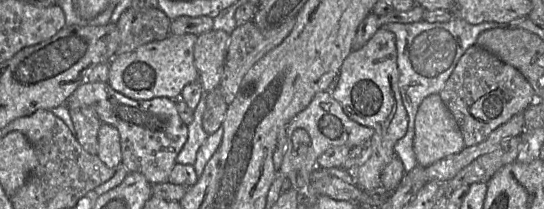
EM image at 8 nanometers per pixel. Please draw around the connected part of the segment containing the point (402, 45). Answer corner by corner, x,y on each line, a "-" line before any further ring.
452,17
449,21
447,22
443,22
443,23
428,23
426,21
419,21
419,22
415,22
415,23
408,23
408,24
402,24
402,23
389,23
386,24
384,27
391,31
395,37
396,37
396,49
397,49
397,65
398,65
398,70
399,70
399,80
398,80
398,87
400,90
400,94
401,94
401,98
402,98
402,102
403,105
406,109
407,115
408,115
408,129
406,134
399,139
395,146
394,146
394,153
395,155
397,155
401,161
402,164
404,166
404,170
405,172
410,172
412,169
414,169
418,164
417,159
416,159
416,155
415,152
413,150
413,138
414,138
414,134
415,134
415,116
417,114
419,105
421,104
421,102
423,101
423,99
431,94
434,93
439,93
446,81
448,80
448,78
450,77
451,73
453,72
454,68
456,67
458,61
460,60
460,58
462,57
462,55
465,53
465,51
470,47
476,44
477,42
477,38
480,35
480,33
486,31
486,30
490,30
490,29
494,29
494,28
499,28
499,27
503,27
503,26
513,26
513,25
507,25
507,24
500,24
500,23
496,23
496,22
483,22
480,24
470,24
467,21
460,19
458,17

